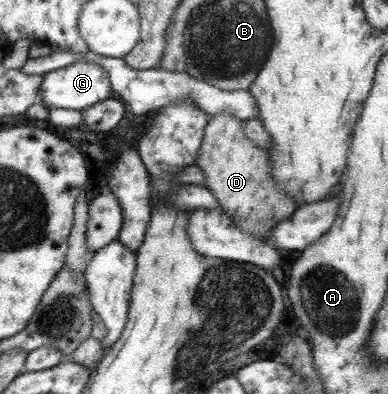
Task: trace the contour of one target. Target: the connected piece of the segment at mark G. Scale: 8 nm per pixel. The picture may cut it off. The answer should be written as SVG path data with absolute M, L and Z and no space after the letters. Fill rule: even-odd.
M80 60L72 62L70 66L52 70L42 77L37 94L41 98L41 104L48 108L66 108L66 110L84 110L97 102L103 101L110 96L110 80L108 74L94 62Z

